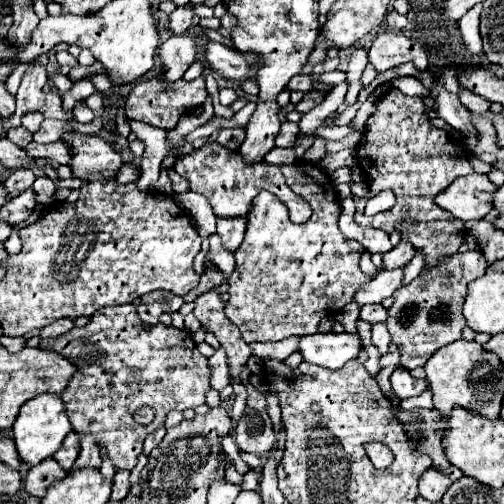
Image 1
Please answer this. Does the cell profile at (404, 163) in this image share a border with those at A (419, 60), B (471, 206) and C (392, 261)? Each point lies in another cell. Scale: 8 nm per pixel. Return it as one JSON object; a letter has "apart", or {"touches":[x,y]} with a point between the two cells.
{"A":"apart","B":{"touches":[442,191]},"C":{"touches":[409,242]}}

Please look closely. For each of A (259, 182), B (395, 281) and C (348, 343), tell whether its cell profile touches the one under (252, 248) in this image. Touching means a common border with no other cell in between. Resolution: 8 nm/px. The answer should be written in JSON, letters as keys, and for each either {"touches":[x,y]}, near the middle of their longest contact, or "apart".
{"A":{"touches":[282,201]},"B":{"touches":[358,289]},"C":{"touches":[309,333]}}

